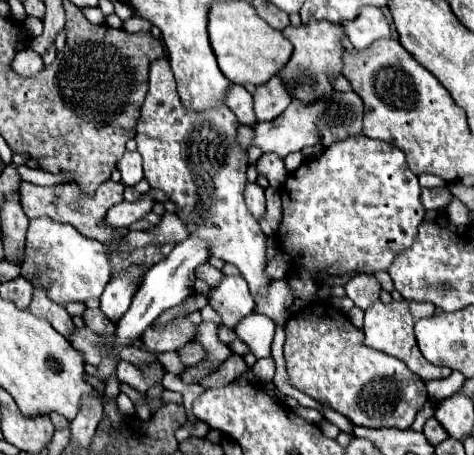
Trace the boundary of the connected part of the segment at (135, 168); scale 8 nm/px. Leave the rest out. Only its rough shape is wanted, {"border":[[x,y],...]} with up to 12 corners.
{"border":[[124,152],[120,174],[126,186],[144,178],[138,152]]}

